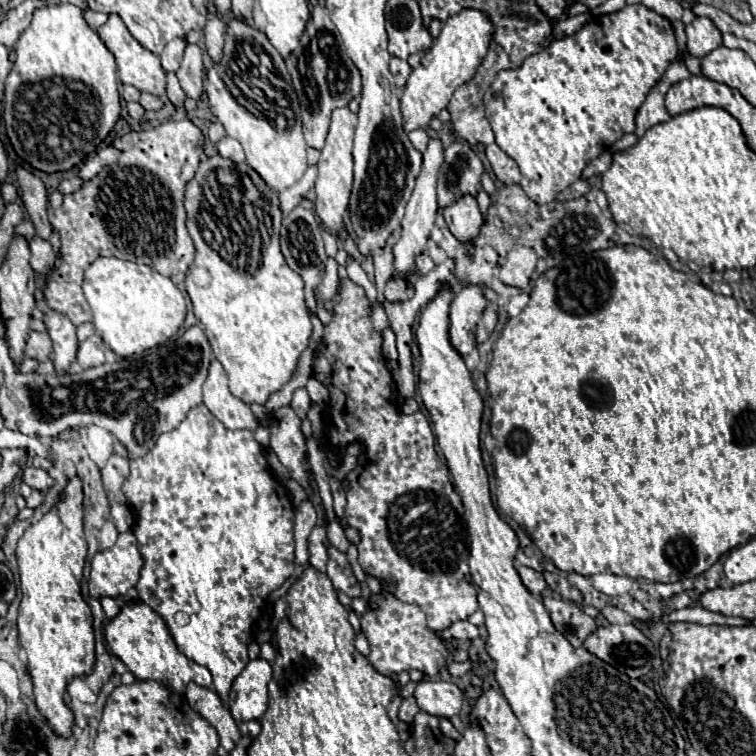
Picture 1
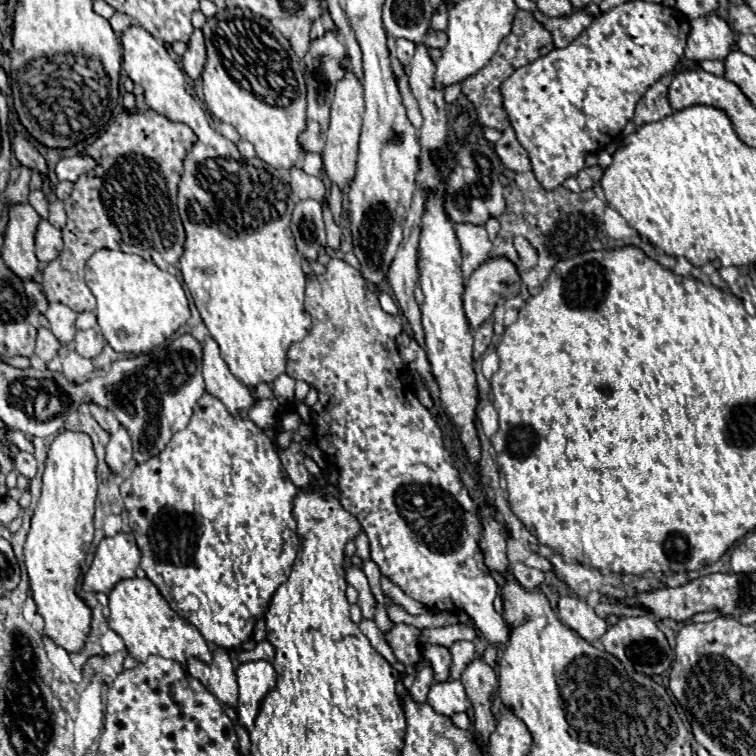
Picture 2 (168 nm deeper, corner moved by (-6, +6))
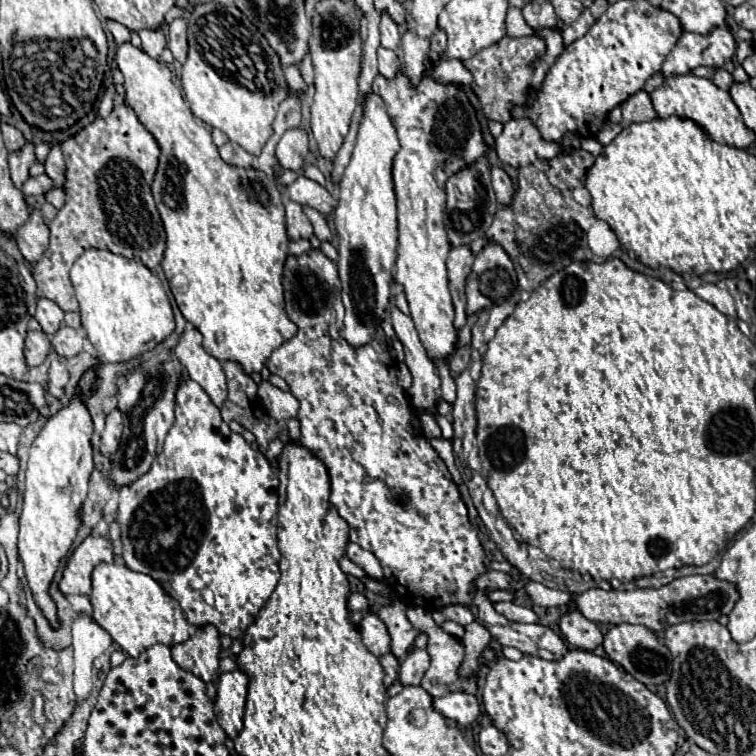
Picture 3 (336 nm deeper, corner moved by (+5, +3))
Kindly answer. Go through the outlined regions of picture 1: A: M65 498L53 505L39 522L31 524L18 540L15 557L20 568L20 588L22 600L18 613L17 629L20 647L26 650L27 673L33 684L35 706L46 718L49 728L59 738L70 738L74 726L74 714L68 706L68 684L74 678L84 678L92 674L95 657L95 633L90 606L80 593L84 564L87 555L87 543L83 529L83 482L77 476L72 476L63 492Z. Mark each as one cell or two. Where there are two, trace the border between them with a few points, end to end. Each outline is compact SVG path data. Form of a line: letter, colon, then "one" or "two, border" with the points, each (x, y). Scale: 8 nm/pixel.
A: one

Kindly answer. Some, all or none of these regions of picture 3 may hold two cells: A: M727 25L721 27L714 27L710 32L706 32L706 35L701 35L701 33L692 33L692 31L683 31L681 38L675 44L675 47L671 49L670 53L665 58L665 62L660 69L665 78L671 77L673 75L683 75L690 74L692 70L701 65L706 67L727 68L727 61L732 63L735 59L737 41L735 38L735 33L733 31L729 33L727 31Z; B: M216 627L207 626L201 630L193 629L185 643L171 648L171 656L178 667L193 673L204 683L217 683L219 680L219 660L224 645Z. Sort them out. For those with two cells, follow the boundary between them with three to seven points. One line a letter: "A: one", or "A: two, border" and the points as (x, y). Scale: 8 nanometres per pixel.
A: one
B: one

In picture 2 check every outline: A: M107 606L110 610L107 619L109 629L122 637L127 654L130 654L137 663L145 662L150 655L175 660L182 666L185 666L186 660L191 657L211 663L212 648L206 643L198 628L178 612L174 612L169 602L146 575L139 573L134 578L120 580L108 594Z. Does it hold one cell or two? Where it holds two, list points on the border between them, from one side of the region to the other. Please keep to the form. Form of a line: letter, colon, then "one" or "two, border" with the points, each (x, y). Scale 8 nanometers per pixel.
A: one

